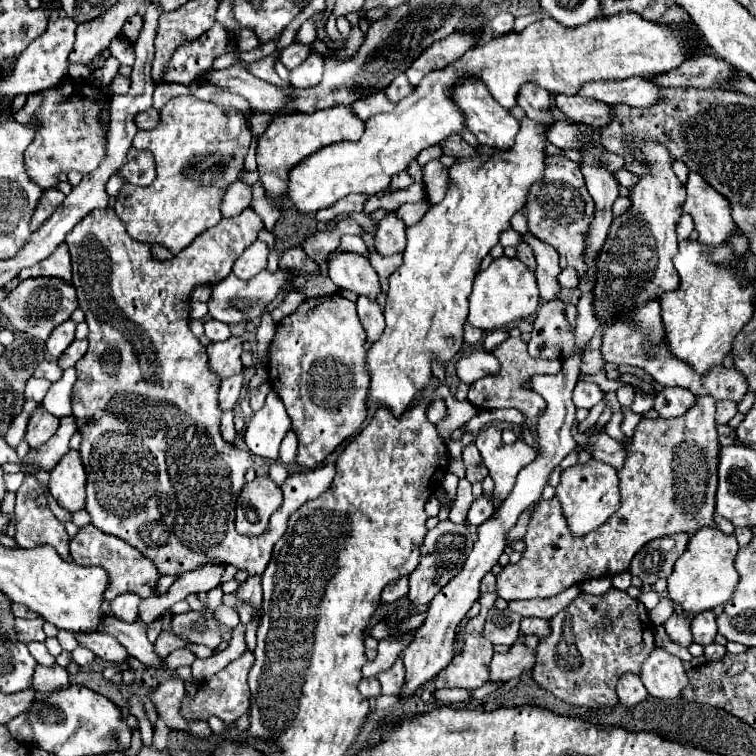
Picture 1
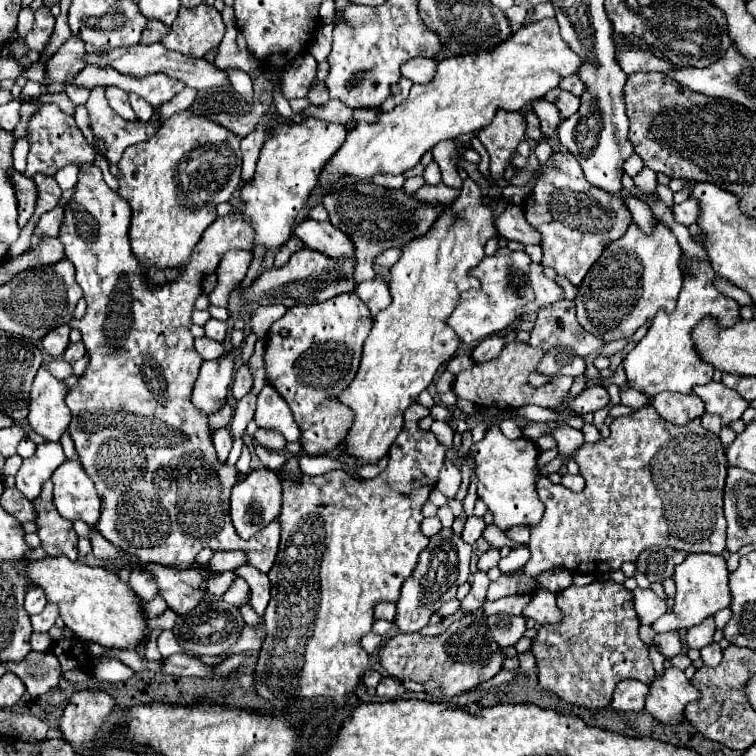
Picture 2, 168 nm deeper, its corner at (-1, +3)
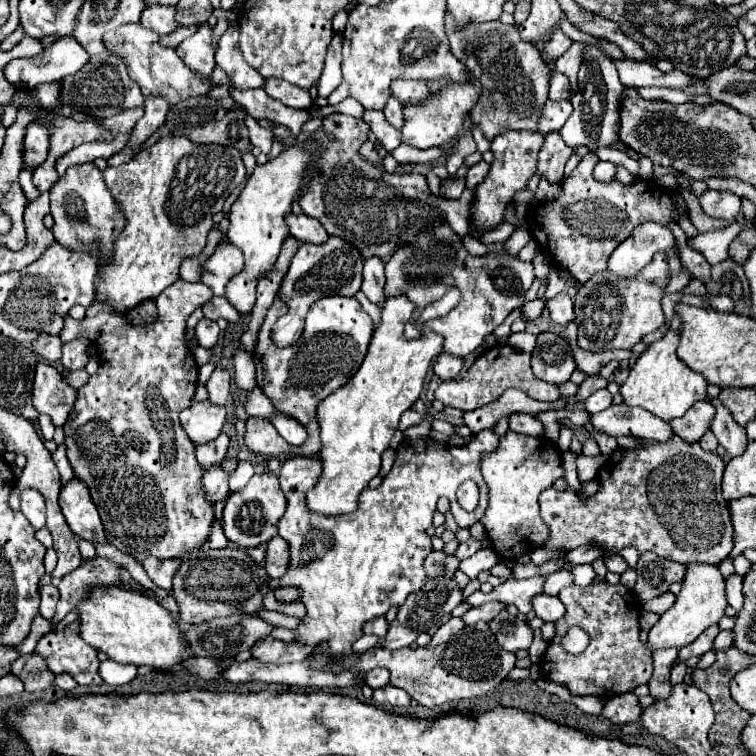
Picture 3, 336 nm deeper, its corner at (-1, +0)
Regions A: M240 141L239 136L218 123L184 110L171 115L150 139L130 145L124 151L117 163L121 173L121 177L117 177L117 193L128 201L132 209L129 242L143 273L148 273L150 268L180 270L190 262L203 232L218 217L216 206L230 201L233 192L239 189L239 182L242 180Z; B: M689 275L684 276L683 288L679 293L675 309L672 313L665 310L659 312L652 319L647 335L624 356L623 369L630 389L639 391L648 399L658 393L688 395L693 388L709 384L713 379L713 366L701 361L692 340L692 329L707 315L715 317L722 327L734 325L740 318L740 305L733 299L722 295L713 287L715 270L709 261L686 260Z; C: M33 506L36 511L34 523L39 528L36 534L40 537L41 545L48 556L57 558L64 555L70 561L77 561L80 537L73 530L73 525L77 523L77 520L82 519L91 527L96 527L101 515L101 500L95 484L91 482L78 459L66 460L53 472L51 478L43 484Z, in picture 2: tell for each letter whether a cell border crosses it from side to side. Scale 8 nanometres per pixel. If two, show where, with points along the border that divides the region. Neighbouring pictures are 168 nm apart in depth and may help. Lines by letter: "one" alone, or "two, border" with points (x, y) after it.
A: one
B: one
C: two, border (50, 478), (53, 485), (52, 502), (55, 509), (74, 523)

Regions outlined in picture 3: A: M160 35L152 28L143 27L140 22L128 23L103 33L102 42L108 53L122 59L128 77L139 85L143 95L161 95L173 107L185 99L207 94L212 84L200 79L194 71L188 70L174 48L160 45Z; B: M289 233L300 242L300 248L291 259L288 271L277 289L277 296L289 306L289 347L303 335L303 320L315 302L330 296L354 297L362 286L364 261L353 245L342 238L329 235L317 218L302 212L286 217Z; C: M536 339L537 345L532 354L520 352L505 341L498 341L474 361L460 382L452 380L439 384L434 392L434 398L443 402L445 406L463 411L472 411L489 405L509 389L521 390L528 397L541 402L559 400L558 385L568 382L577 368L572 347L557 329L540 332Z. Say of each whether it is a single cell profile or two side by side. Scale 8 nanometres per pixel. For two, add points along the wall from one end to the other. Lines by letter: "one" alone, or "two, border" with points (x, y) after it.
A: one
B: two, border (330, 235), (322, 243), (300, 243)
C: two, border (532, 354), (530, 357), (532, 373), (537, 378), (558, 384)

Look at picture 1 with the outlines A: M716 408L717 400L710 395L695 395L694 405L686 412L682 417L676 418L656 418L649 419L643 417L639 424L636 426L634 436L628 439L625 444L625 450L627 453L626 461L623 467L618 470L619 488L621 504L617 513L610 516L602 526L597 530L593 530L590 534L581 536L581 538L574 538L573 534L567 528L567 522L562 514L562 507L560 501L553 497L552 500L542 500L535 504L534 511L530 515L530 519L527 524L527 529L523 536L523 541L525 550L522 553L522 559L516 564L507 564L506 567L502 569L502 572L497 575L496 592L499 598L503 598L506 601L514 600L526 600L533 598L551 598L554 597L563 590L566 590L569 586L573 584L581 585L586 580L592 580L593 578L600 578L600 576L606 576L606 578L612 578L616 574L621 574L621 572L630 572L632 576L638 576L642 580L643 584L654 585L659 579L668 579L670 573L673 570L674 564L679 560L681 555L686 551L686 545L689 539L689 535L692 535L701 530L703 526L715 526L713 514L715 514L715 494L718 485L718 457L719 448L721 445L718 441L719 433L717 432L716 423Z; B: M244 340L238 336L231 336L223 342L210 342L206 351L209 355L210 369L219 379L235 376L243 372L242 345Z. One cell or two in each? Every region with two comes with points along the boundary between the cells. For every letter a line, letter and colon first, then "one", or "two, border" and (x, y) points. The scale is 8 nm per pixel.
A: two, border (688, 535), (685, 532), (679, 532), (650, 539), (631, 558), (627, 570)
B: one

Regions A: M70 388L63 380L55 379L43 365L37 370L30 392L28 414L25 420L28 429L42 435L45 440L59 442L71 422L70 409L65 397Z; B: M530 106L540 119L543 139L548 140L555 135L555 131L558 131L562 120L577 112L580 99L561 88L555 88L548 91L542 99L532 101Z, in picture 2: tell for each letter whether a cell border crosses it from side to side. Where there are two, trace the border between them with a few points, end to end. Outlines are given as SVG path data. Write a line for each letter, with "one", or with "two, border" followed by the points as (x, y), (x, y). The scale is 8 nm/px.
A: one
B: two, border (542, 98), (548, 100), (556, 107), (561, 120)

